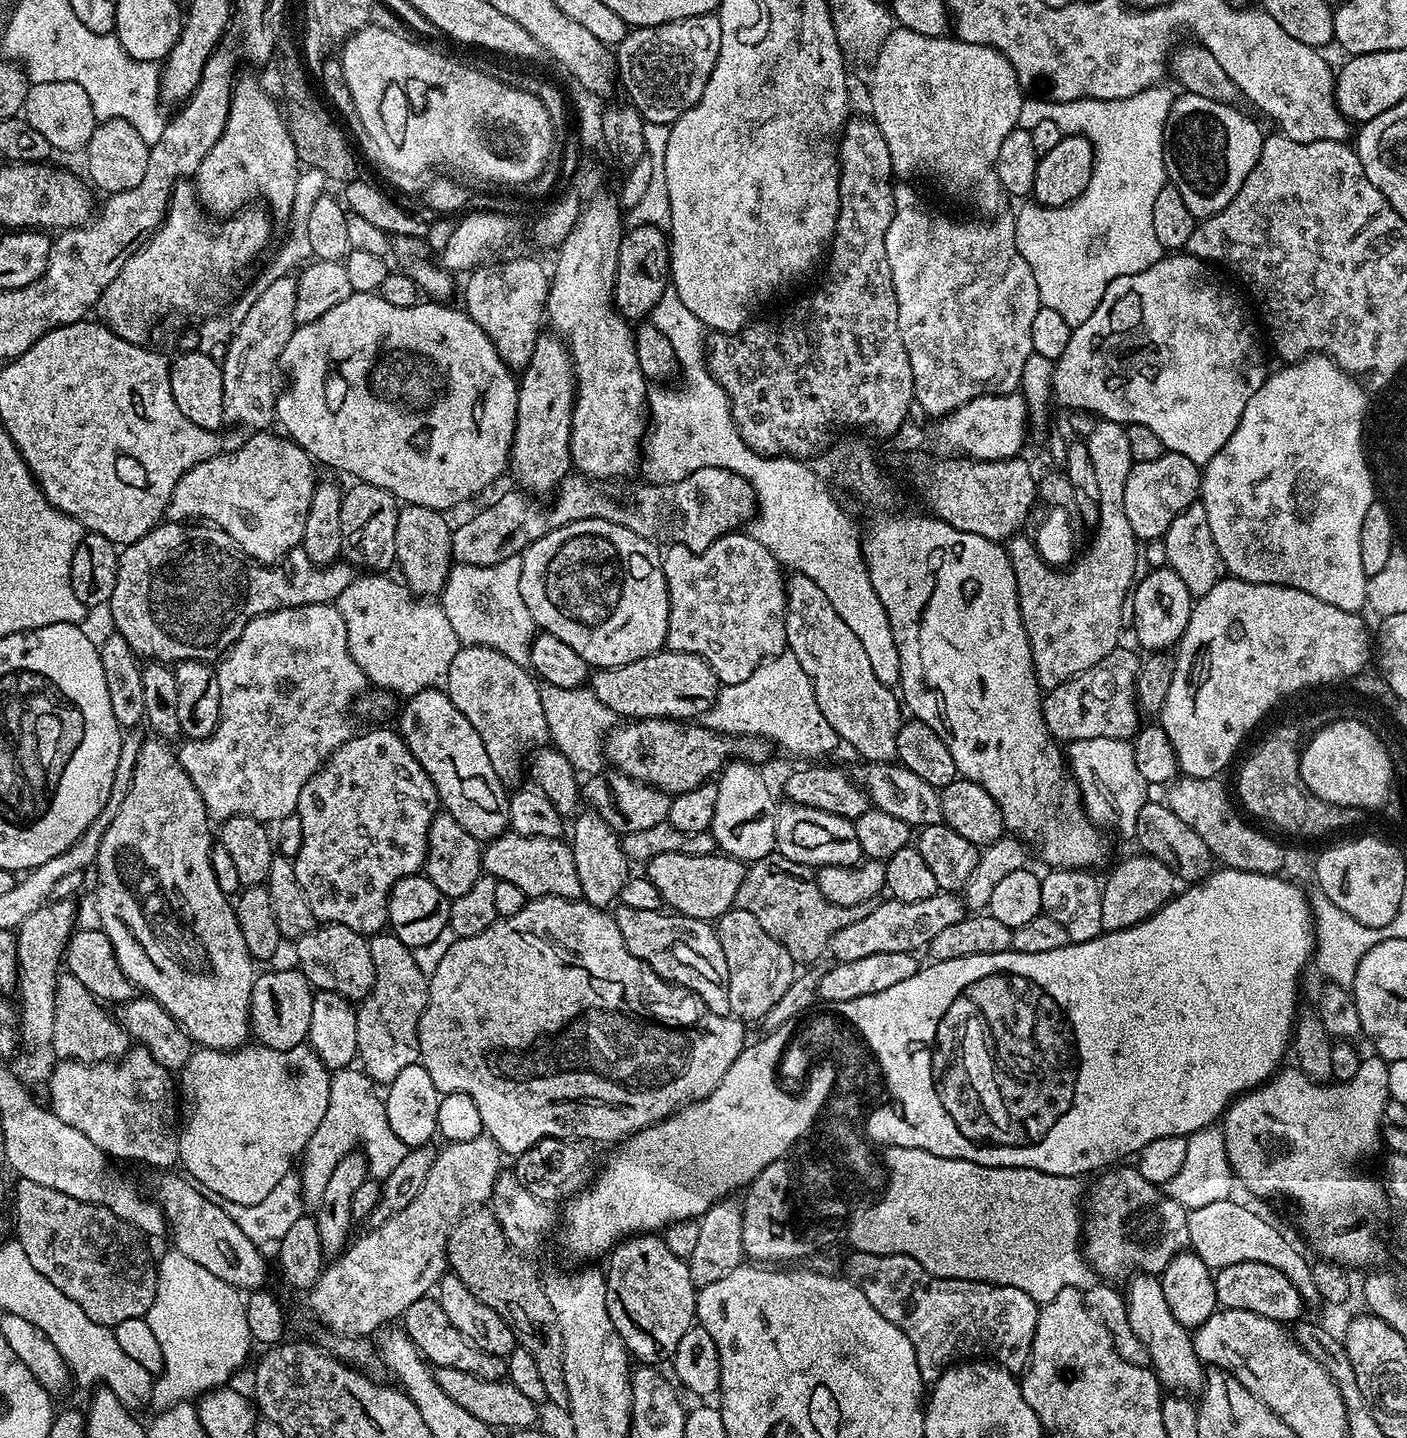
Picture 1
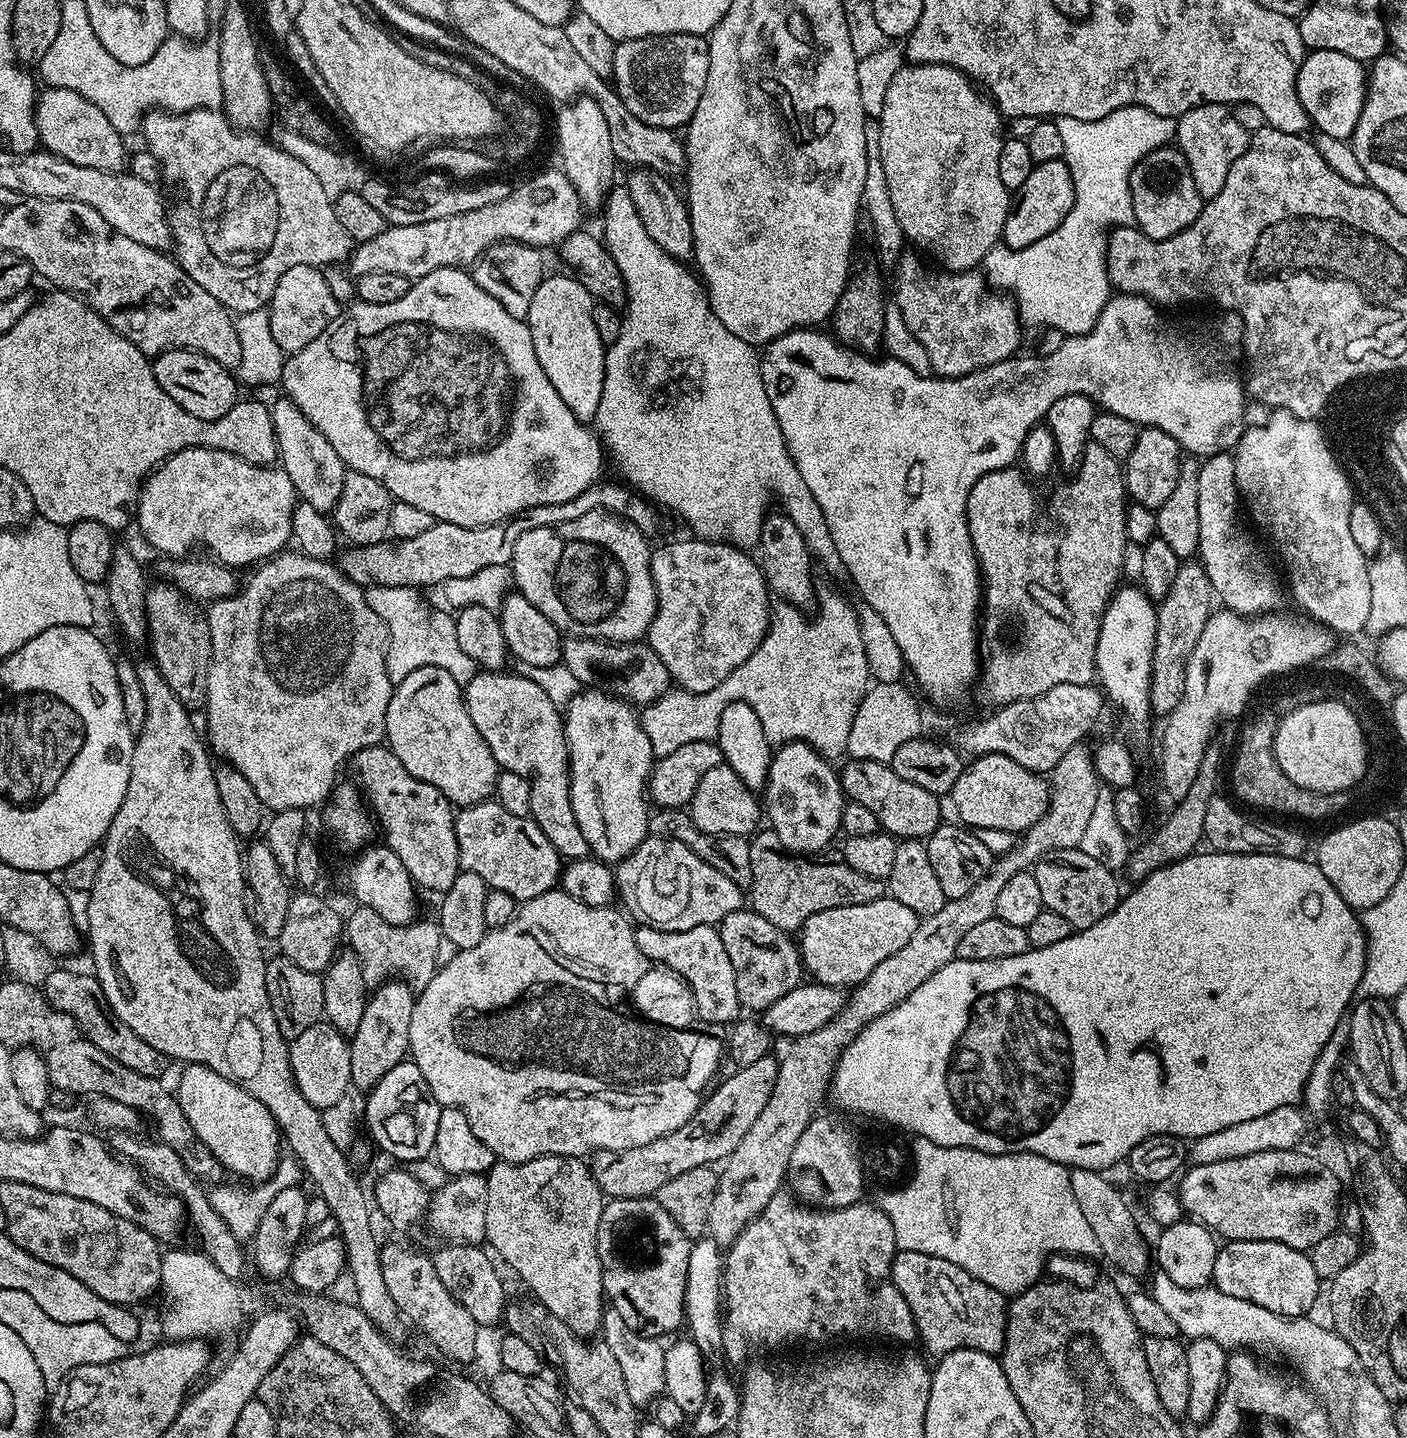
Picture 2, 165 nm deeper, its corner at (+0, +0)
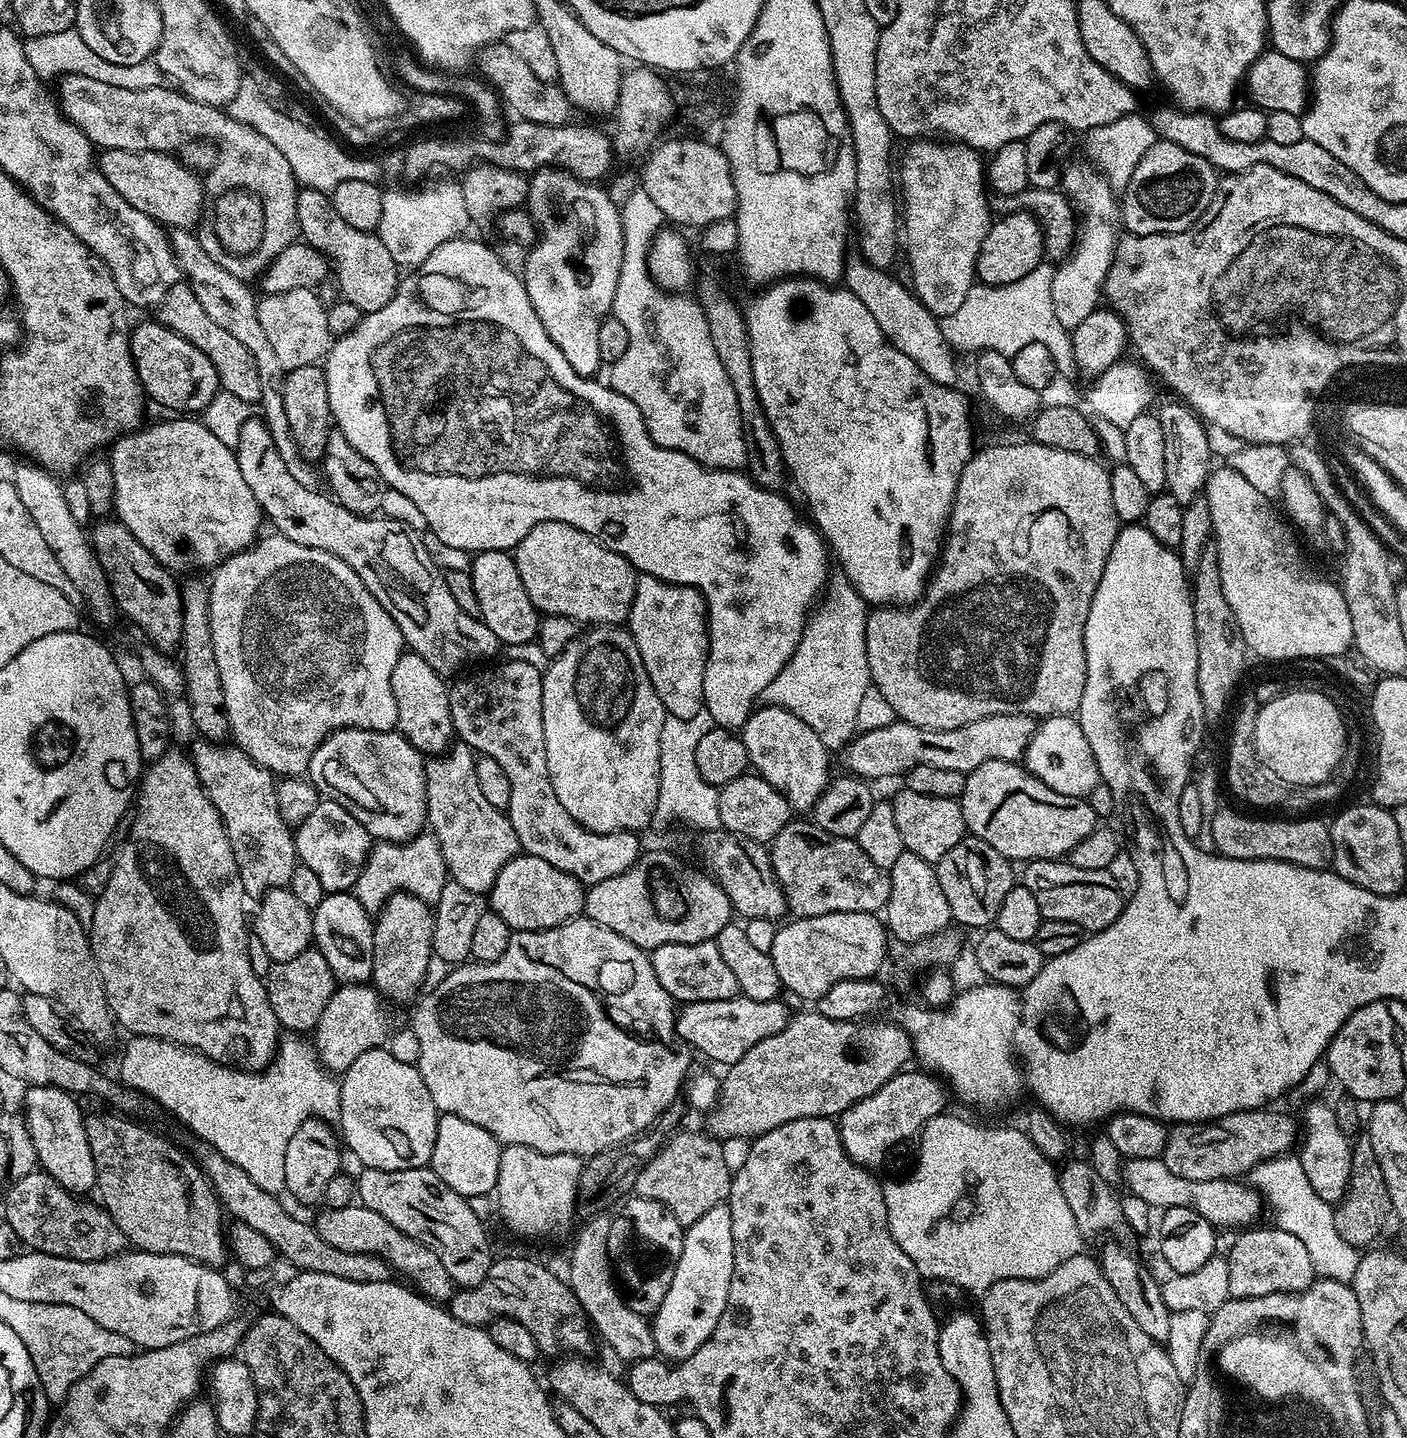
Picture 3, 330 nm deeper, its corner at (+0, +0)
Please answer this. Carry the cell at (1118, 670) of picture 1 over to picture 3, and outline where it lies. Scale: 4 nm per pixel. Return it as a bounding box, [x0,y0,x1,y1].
[843,714,1038,782]

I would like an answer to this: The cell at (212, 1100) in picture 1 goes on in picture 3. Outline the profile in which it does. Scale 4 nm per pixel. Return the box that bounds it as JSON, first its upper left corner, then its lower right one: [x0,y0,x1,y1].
[314,984,388,1074]

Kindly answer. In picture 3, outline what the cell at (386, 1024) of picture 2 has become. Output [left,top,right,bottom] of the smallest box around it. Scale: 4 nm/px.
[371,892,433,1001]

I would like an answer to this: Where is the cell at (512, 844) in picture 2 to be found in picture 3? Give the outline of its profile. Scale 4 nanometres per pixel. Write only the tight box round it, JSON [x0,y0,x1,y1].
[424,742,521,894]

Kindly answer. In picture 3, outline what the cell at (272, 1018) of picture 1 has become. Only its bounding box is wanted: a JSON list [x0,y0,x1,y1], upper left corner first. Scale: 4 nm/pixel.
[266,946,338,1034]

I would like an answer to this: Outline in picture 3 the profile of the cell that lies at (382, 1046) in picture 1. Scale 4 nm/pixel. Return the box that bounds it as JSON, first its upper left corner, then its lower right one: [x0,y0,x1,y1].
[354,834,449,914]

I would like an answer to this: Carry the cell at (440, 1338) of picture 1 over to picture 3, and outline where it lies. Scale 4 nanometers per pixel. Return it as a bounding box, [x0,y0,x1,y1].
[314,1203,454,1302]

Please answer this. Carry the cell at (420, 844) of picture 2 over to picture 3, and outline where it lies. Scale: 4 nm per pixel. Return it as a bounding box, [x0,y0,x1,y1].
[307,728,428,844]

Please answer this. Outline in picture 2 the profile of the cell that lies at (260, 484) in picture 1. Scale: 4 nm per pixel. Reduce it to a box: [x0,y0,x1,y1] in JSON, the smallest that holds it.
[134,448,297,565]

